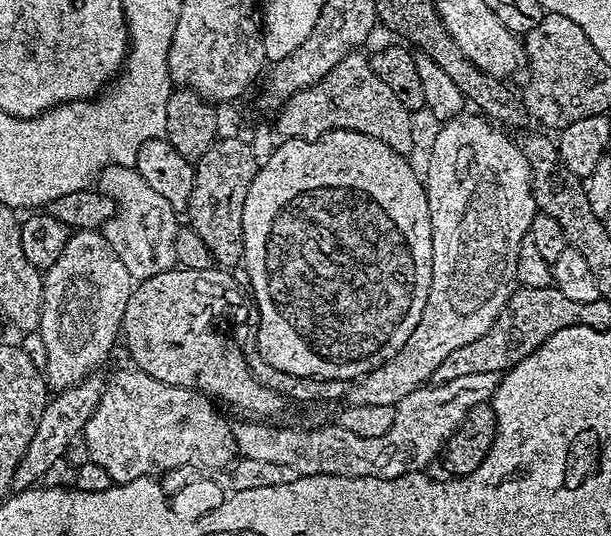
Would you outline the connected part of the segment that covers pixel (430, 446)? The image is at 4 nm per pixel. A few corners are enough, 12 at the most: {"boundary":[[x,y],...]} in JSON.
{"boundary":[[499,373],[418,387],[392,429],[234,423],[242,459],[299,477],[425,472]]}

